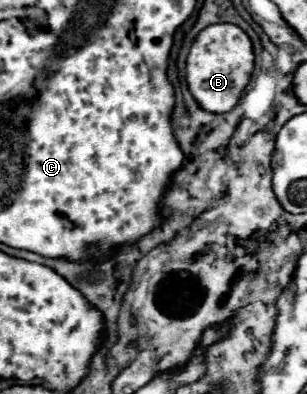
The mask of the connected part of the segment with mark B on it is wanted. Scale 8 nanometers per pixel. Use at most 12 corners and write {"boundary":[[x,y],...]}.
{"boundary":[[214,24],[186,80],[200,108],[230,112],[254,72],[248,34]]}

